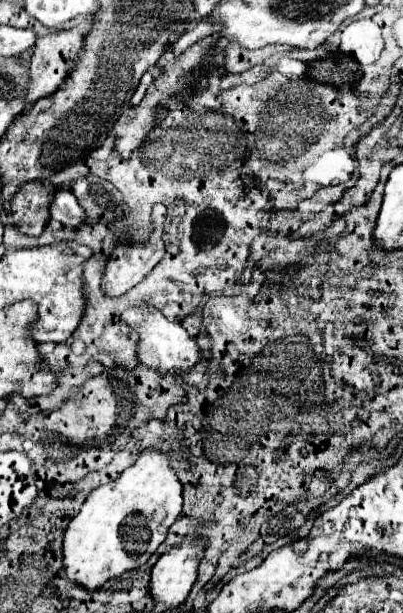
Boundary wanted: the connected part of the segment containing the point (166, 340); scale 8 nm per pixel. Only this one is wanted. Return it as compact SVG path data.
M133 307L123 313L123 321L133 325L139 331L139 361L151 369L155 369L161 377L167 373L179 373L195 367L201 361L201 351L193 337L183 329L179 321L167 321L153 307Z

